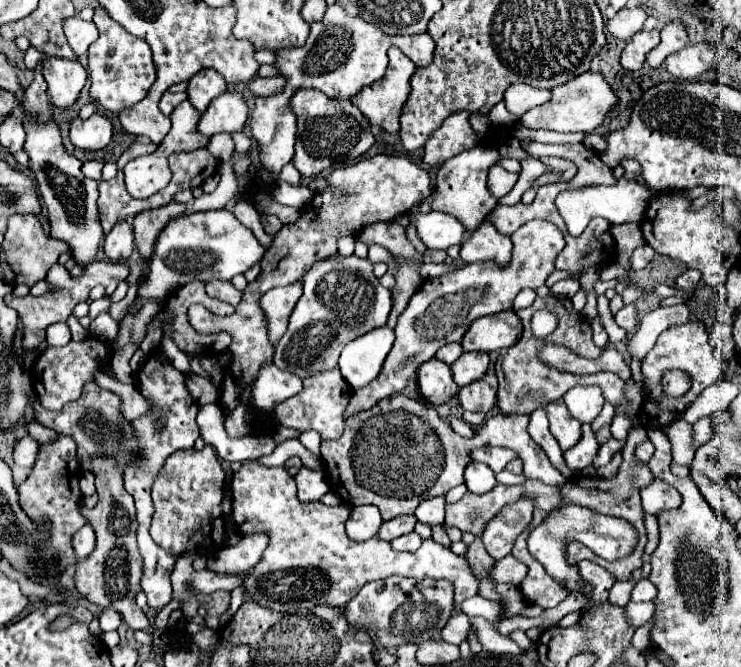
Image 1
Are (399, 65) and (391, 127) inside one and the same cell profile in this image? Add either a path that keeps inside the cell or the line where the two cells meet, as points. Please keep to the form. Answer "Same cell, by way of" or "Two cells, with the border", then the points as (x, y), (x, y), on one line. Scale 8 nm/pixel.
Same cell, by way of (399, 96)

